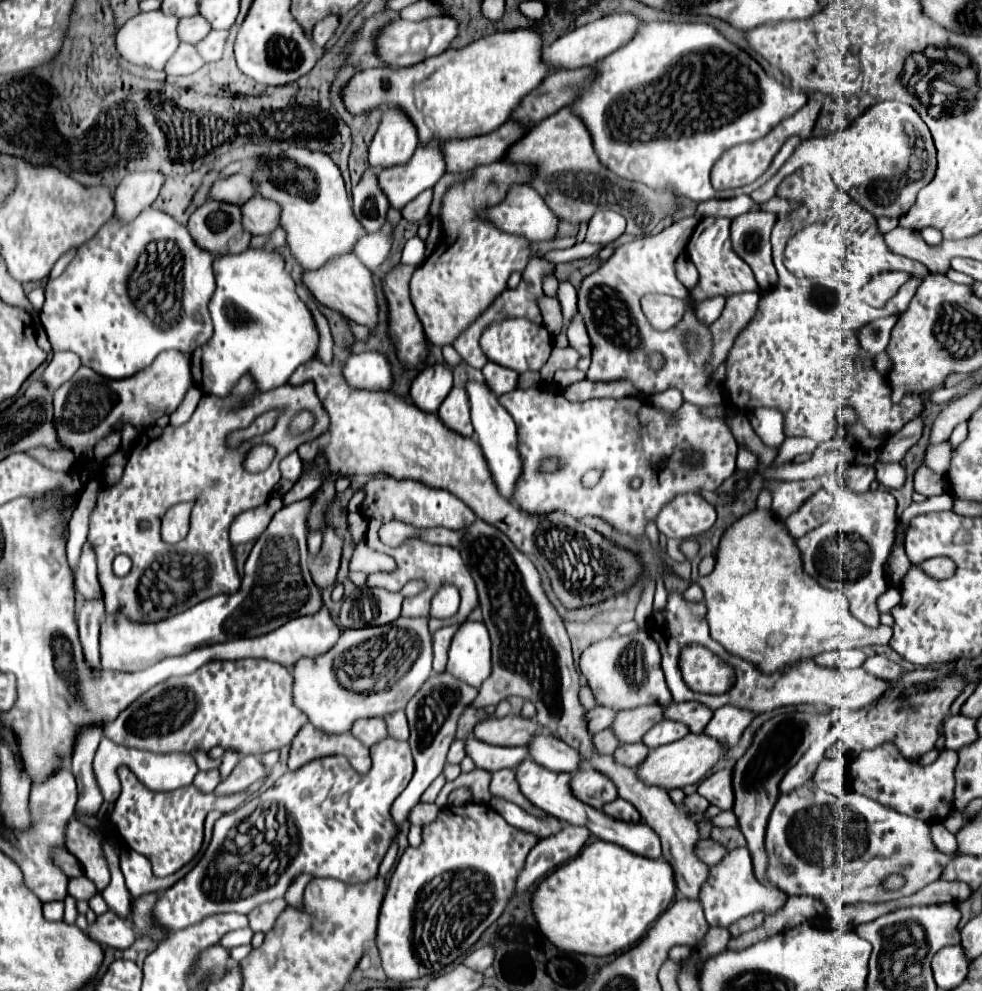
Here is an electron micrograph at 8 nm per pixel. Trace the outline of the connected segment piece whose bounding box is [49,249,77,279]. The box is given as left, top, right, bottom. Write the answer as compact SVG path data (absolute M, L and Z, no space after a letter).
M71 249L71 251L68 251L65 255L63 255L53 267L49 277L52 279L59 277L67 265L72 261L73 257L75 257L76 252L77 249Z

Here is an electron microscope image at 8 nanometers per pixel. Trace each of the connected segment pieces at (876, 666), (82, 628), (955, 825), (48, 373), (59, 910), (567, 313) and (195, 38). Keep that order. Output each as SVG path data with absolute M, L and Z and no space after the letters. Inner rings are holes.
M873 655L873 657L869 657L865 663L863 663L863 667L871 673L871 675L875 675L875 677L879 677L879 679L883 679L883 681L897 681L901 675L903 675L903 667L901 665L897 665L897 663L893 663L893 661L889 661L887 657L883 657L883 655Z
M85 601L79 615L79 641L83 647L83 657L89 669L99 669L99 625L105 617L103 601Z
M957 809L943 821L943 825L945 825L951 833L957 833L957 831L963 827L963 823L965 823L965 815L963 815L961 811L957 811Z
M57 351L57 353L53 353L53 359L47 365L47 369L45 369L45 373L43 373L41 379L51 389L57 389L61 383L65 383L69 377L73 377L73 373L79 367L81 367L79 355L75 355L71 351Z
M53 901L43 904L43 915L49 921L61 921L64 915L64 902Z
M561 283L559 291L557 291L557 299L561 303L563 309L563 321L565 325L573 319L573 315L577 313L577 289L571 283Z
M195 15L195 17L181 19L177 31L179 31L181 41L185 41L185 43L199 43L201 39L207 37L207 33L211 31L211 25L209 25L209 21L205 21L205 17Z

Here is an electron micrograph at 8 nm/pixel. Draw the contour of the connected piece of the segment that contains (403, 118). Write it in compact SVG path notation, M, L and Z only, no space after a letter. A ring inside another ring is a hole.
M385 107L369 147L369 163L373 167L401 165L409 161L417 143L417 129L405 111L399 107Z

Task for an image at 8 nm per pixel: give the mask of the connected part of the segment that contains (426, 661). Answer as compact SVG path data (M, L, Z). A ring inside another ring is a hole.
M399 617L397 621L381 627L365 629L347 629L341 635L341 641L315 659L299 659L293 667L295 687L293 701L309 717L311 725L329 735L349 733L357 719L385 717L389 713L405 709L409 699L421 689L421 685L431 675L433 661L433 635L427 631L427 619L423 617ZM351 681L371 681L371 687L351 687Z

